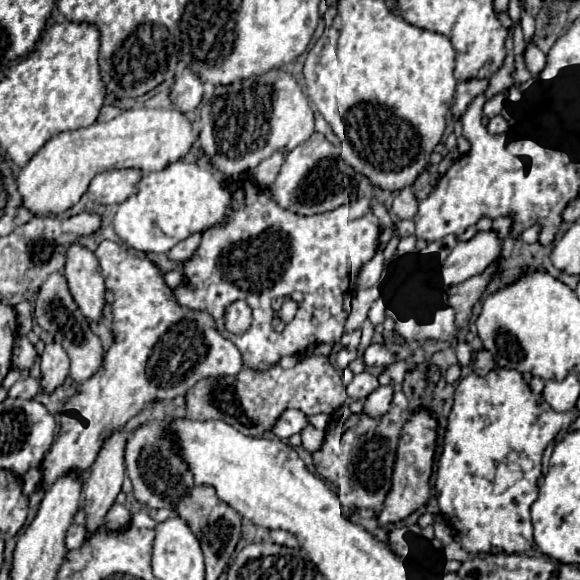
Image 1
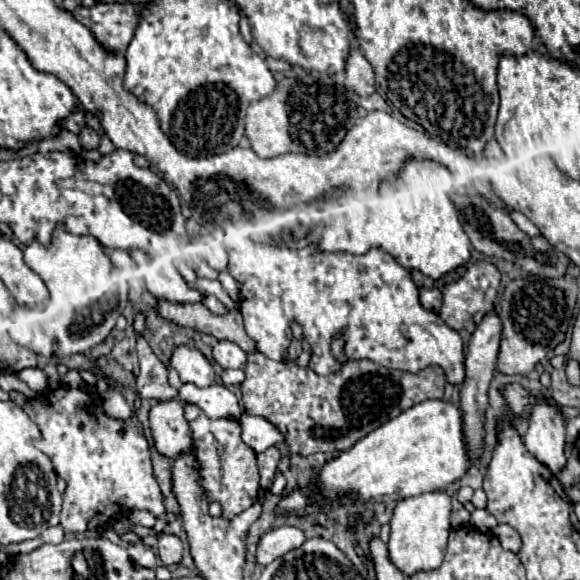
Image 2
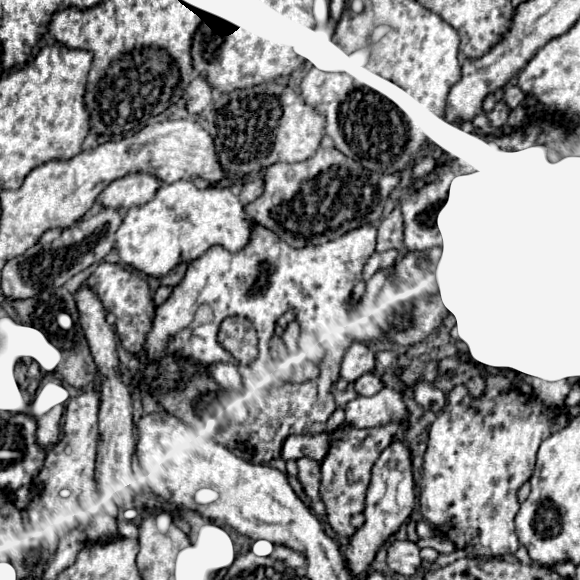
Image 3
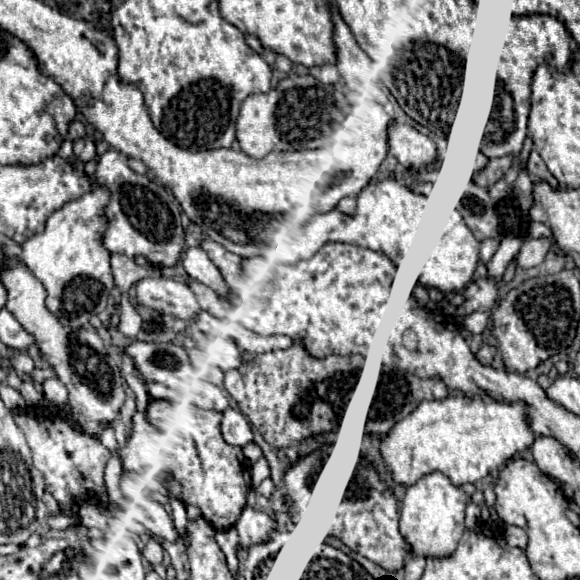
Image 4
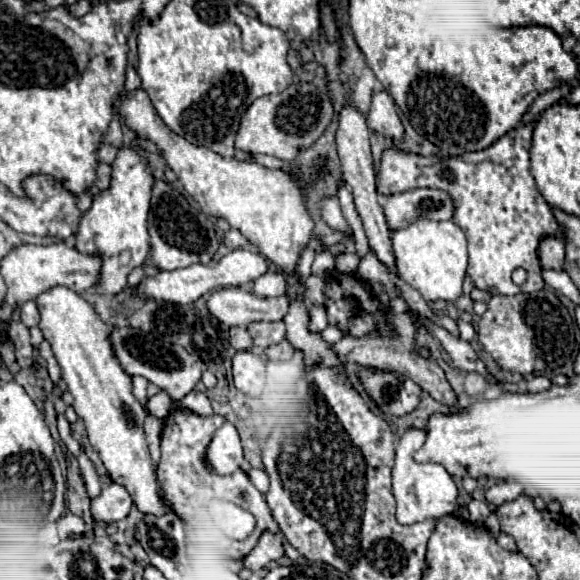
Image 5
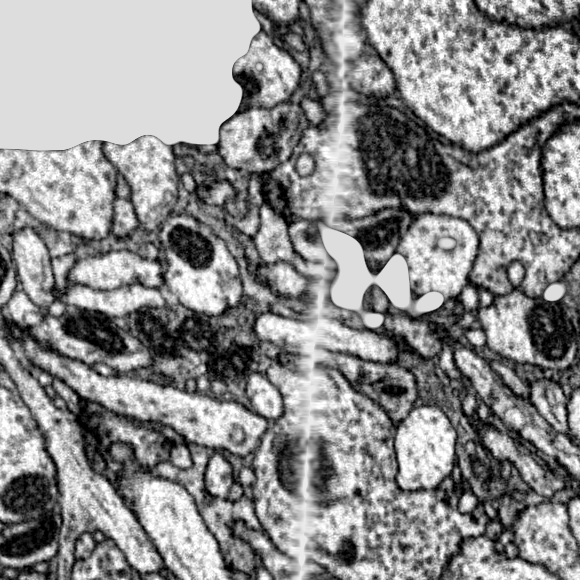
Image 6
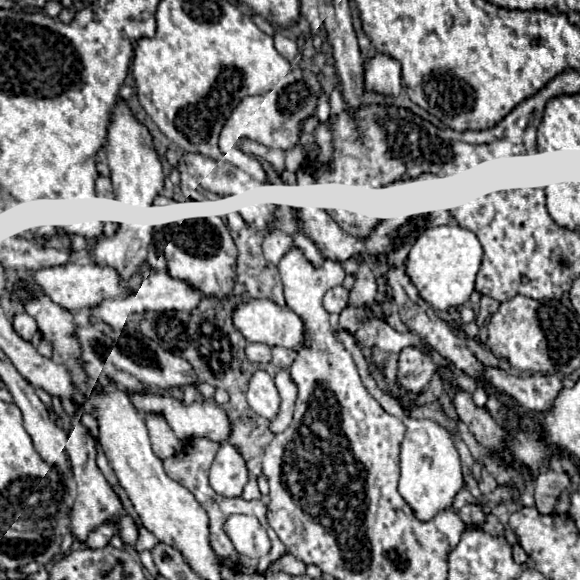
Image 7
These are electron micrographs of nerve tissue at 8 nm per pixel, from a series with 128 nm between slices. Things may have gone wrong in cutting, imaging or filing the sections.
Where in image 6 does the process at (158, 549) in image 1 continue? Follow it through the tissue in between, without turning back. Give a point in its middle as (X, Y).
(426, 441)

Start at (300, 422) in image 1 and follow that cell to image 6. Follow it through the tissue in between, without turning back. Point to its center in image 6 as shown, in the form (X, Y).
(219, 481)

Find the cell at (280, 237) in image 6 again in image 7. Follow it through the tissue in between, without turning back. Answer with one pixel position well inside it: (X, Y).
(278, 244)

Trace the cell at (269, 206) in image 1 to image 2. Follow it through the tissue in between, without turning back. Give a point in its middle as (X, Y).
(370, 302)

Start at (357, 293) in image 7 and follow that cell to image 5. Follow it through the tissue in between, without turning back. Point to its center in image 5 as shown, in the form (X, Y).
(332, 215)

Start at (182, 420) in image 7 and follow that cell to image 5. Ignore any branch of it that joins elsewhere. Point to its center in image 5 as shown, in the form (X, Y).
(197, 402)

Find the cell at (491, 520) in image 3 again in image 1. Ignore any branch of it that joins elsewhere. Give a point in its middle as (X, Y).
(497, 415)

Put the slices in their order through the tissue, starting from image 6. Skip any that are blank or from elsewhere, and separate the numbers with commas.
6, 7, 5, 4, 2, 3, 1

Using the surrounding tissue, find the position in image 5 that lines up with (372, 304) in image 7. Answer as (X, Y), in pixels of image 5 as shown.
(363, 296)

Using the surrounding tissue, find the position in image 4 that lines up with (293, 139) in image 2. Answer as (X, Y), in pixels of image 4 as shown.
(287, 139)

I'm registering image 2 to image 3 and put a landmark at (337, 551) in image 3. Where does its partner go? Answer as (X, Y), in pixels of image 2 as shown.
(238, 536)

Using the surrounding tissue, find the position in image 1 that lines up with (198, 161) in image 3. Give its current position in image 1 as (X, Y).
(196, 149)

